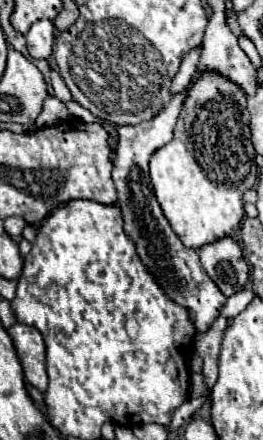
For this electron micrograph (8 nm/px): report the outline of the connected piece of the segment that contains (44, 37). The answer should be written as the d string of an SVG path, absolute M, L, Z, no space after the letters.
M38 20L26 34L26 46L28 46L28 54L36 60L40 58L48 58L52 54L54 48L54 40L56 40L56 28L54 22L50 20Z

